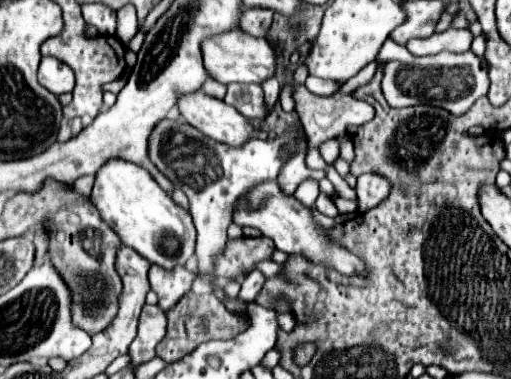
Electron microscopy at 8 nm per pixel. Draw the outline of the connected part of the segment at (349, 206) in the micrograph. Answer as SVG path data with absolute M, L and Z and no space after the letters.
M332 197L332 201L340 214L354 213L358 210L358 201L348 200L342 197Z

